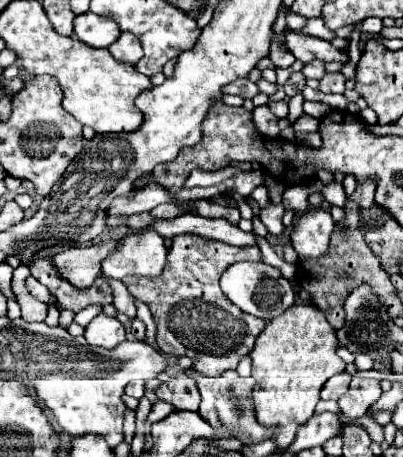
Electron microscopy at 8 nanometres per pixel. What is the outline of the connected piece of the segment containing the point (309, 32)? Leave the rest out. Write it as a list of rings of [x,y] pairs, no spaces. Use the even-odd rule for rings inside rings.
[[[312,18],[312,20],[308,20],[308,22],[304,24],[304,28],[298,30],[298,34],[322,38],[322,40],[328,40],[328,42],[336,38],[336,34],[334,34],[330,28],[326,28],[326,24],[322,22],[322,18]]]

